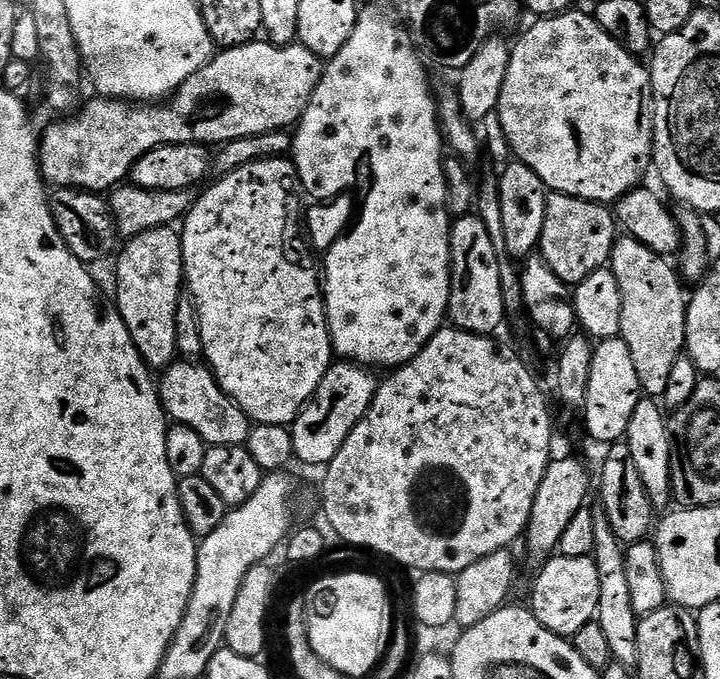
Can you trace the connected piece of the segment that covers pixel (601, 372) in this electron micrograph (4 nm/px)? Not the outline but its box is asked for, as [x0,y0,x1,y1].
[582,338,641,446]

